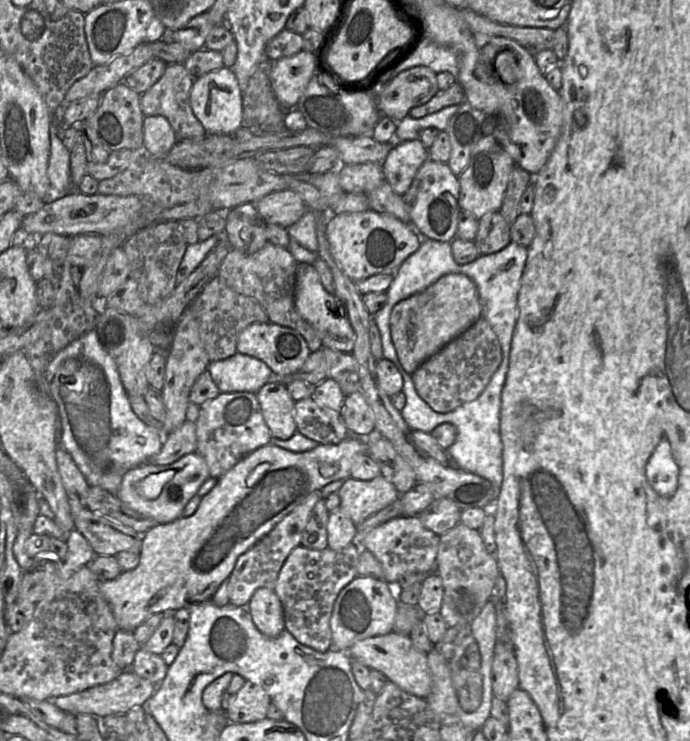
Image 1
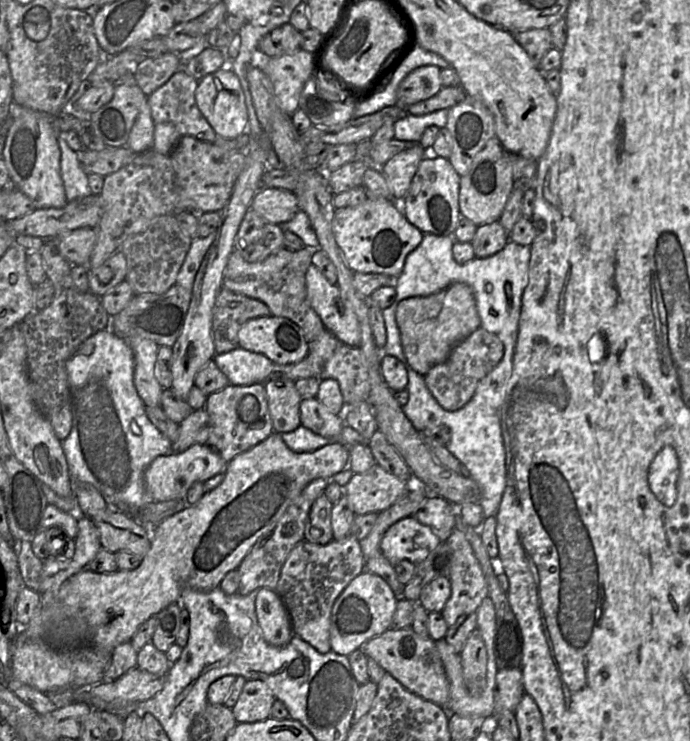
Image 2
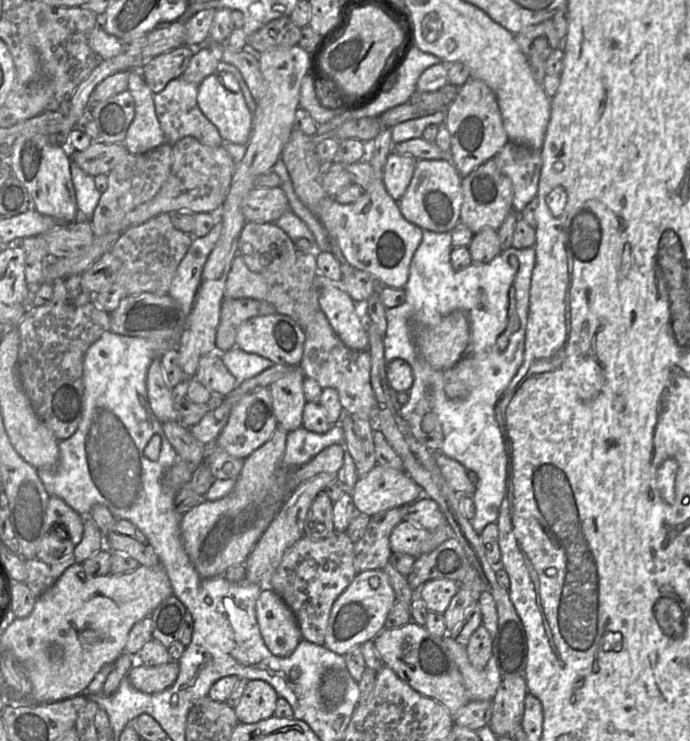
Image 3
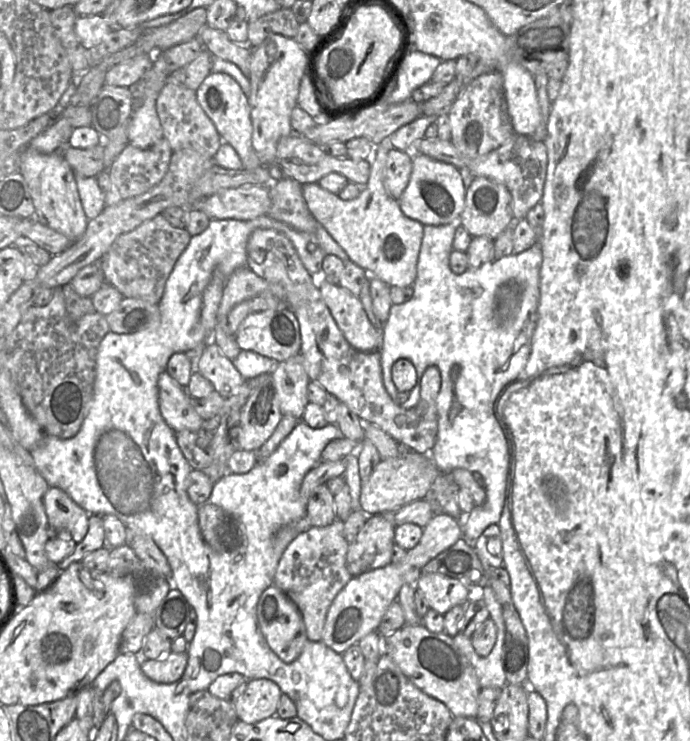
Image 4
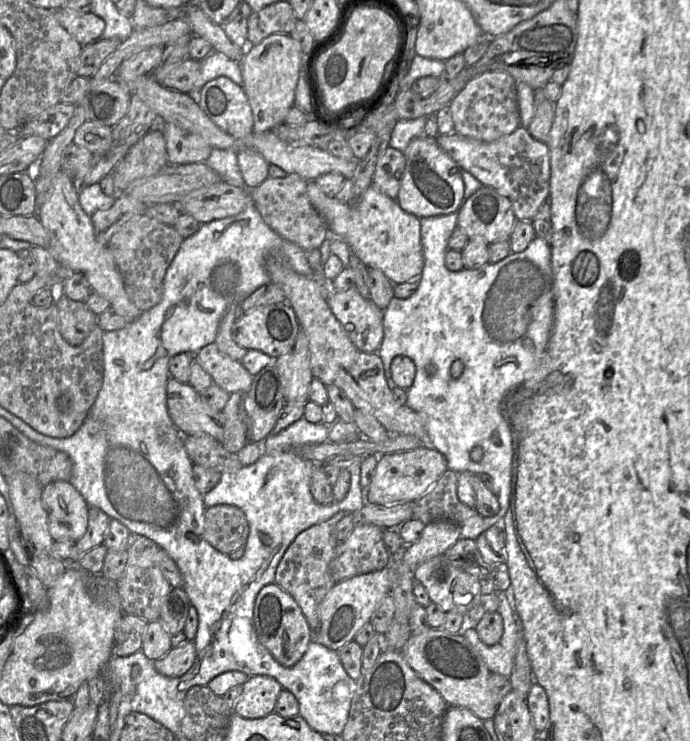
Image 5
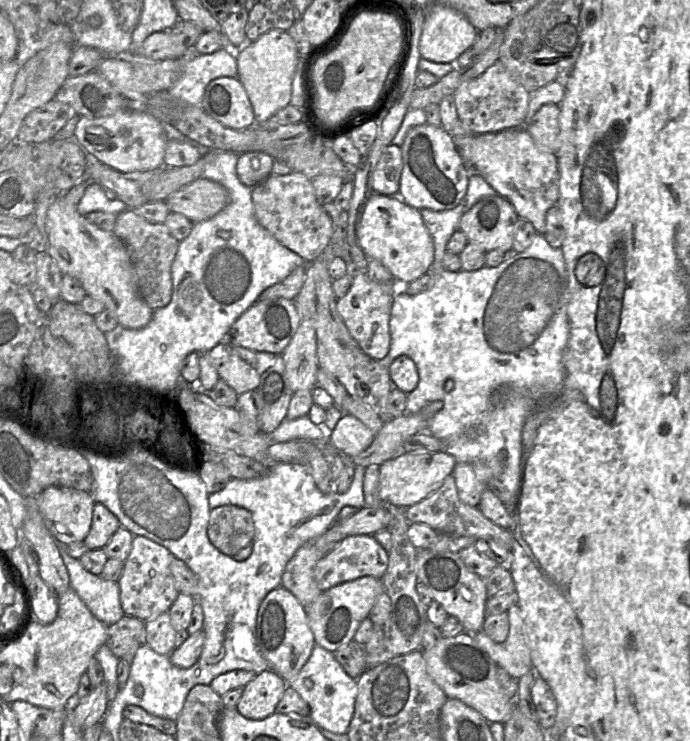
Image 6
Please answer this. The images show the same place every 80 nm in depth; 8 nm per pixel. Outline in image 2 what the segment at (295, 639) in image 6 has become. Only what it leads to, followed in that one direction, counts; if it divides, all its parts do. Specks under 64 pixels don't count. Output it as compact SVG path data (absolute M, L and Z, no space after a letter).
M275 589L256 592L255 612L265 640L276 647L287 645L293 637L289 613Z

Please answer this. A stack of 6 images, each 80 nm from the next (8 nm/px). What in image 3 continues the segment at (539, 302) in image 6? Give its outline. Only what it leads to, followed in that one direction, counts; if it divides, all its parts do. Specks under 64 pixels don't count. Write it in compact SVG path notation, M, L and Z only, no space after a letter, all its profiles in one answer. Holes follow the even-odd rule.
M423 230L423 238L422 241L415 251L413 258L410 263L409 267L409 276L407 283L404 286L404 292L406 295L405 302L399 306L392 307L392 308L387 308L386 309L386 321L387 321L387 328L386 328L386 333L383 337L383 343L384 343L384 357L385 357L385 362L386 364L390 363L392 360L396 358L400 358L405 360L412 369L412 374L413 374L413 384L411 388L408 391L409 399L407 403L403 406L399 405L397 402L396 396L397 392L394 391L392 388L390 388L390 400L392 402L393 407L395 410L399 410L399 416L401 416L403 419L405 417L408 417L416 408L418 403L422 399L426 399L426 401L429 402L430 406L432 407L433 411L435 412L440 425L442 427L442 431L444 434L444 440L443 444L441 446L441 449L437 452L441 452L444 455L458 461L461 463L466 469L472 470L475 473L477 473L479 477L478 484L475 486L475 492L472 495L472 500L475 505L475 515L472 520L470 520L470 524L472 525L473 529L475 532L479 535L481 535L483 529L485 526L489 523L496 522L499 514L499 509L503 500L503 497L506 492L506 487L507 487L507 480L508 480L508 454L507 454L507 447L506 447L506 442L504 439L504 431L501 428L501 424L498 420L498 415L497 415L497 403L502 397L502 395L506 392L510 382L516 375L518 369L523 363L524 359L524 349L525 349L525 334L526 334L526 327L527 327L527 321L528 321L528 313L529 313L529 301L530 301L530 286L531 286L531 277L532 277L532 272L535 266L536 262L536 251L534 246L533 247L528 247L524 249L516 249L514 247L510 247L505 251L500 252L494 259L491 261L484 263L484 264L476 264L476 263L471 263L468 267L461 271L455 271L452 268L451 265L451 251L453 249L453 244L452 244L452 232L433 232L430 230ZM456 310L464 311L469 319L470 323L470 342L468 345L468 351L466 354L457 362L455 366L453 366L450 369L454 369L454 374L457 374L457 377L459 380L463 381L467 387L468 387L468 394L465 398L460 399L460 400L454 400L450 399L444 390L445 387L445 370L434 370L430 367L430 365L419 355L415 342L414 342L414 336L413 336L413 330L416 327L432 327L437 325L441 319ZM500 336L503 336L503 339L507 339L507 347L504 350L499 350L497 346L497 340Z

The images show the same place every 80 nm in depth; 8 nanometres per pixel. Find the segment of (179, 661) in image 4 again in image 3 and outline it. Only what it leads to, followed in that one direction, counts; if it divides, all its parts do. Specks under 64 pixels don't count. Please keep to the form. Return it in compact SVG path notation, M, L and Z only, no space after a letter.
M170 660L166 664L147 666L136 665L128 672L131 684L145 693L157 693L171 687L179 675L178 661Z

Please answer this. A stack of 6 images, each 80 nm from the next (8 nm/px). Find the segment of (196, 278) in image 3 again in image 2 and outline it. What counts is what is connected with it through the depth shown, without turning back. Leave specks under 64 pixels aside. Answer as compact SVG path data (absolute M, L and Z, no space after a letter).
M217 231L205 238L197 237L192 240L184 262L178 272L176 284L192 292L196 274L201 262L217 236Z

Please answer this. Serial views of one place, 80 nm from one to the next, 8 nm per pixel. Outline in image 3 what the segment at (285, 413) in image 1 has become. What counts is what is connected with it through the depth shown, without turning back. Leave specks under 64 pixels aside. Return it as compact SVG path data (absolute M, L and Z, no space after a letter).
M297 365L269 386L277 425L287 432L302 426L302 412L307 402L303 393L304 379L305 375Z

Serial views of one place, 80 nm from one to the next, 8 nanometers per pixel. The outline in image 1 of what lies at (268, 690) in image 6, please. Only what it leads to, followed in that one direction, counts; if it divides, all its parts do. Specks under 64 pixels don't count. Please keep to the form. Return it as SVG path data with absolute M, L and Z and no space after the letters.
M245 681L235 700L226 710L229 722L253 723L266 718L271 698L260 686Z

